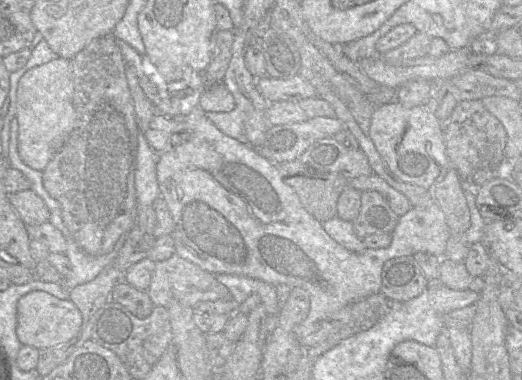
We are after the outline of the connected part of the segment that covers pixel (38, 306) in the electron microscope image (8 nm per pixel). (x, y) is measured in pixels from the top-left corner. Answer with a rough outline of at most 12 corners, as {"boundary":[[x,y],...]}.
{"boundary":[[31,291],[17,302],[16,334],[38,350],[76,337],[70,300]]}

